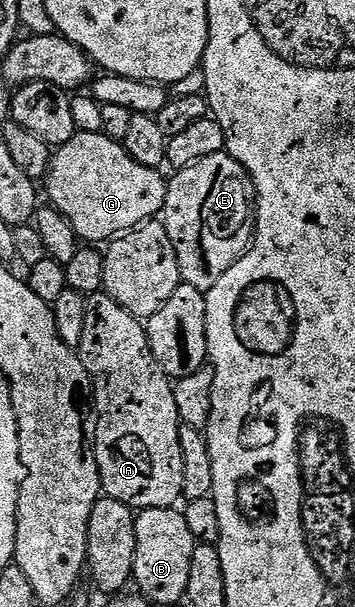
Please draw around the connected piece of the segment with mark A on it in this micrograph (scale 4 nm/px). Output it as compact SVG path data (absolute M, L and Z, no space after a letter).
M96 293L88 299L88 312L86 313L86 329L82 329L82 341L78 348L82 364L89 373L96 373L100 383L93 383L94 397L100 401L100 411L103 411L104 420L100 423L99 446L95 449L96 464L100 470L100 485L103 494L114 501L122 501L128 507L145 511L151 507L176 507L181 502L184 493L184 466L182 465L182 445L180 444L181 421L178 413L178 401L174 401L174 383L165 375L162 365L154 357L152 347L148 344L148 332L141 320L135 319L129 311L122 309L118 301L114 301L107 293Z

